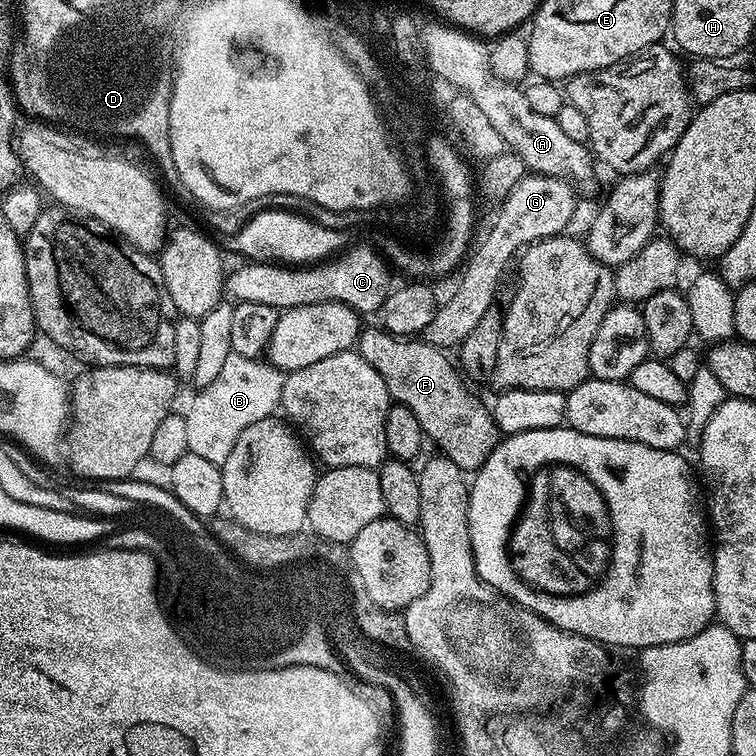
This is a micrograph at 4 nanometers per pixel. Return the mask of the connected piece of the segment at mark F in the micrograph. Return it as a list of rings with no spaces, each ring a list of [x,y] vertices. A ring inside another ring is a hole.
[[[365,327],[358,341],[358,351],[386,382],[389,397],[404,404],[418,418],[425,437],[437,444],[439,451],[466,474],[475,473],[496,449],[502,433],[492,417],[492,409],[464,389],[465,381],[457,365],[448,361],[449,353],[435,348],[422,338],[392,336],[383,327]],[[464,383],[464,384],[463,384]]]

